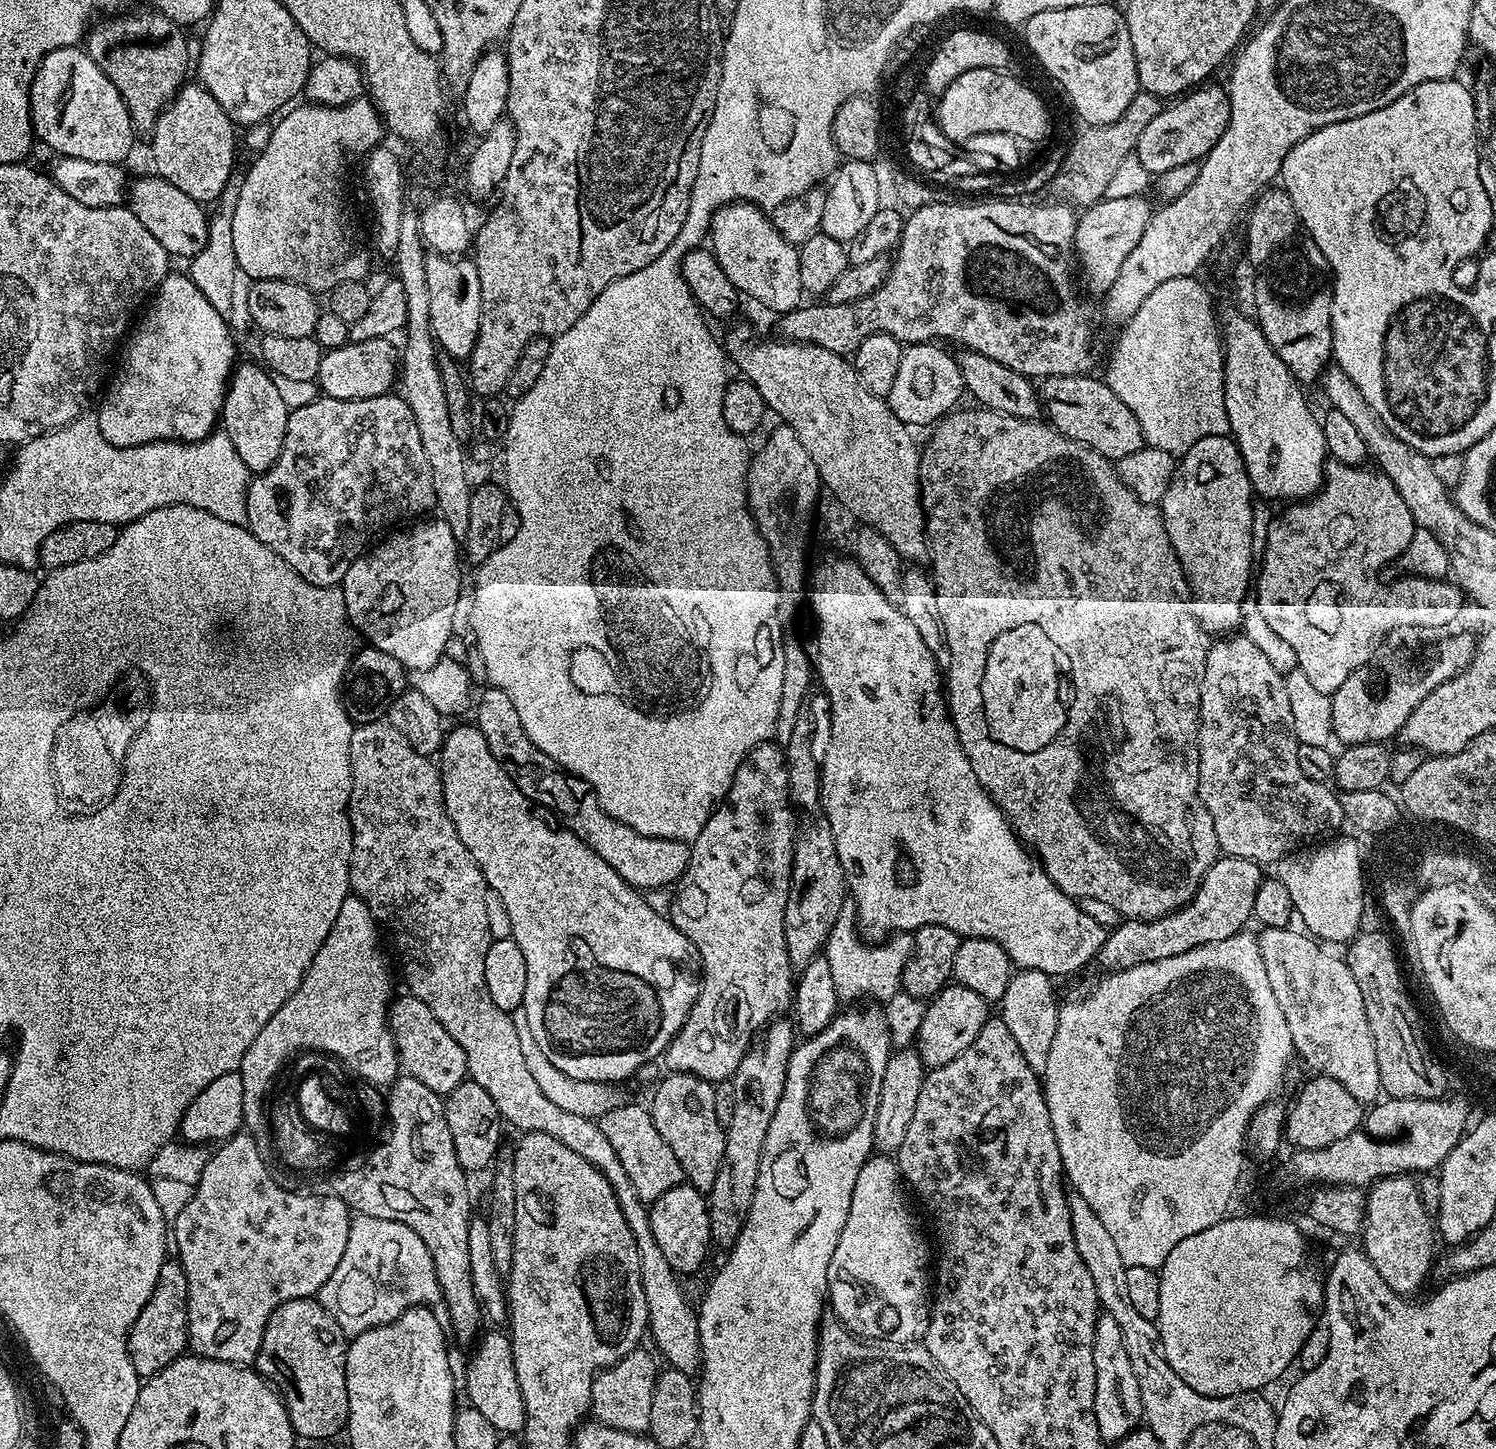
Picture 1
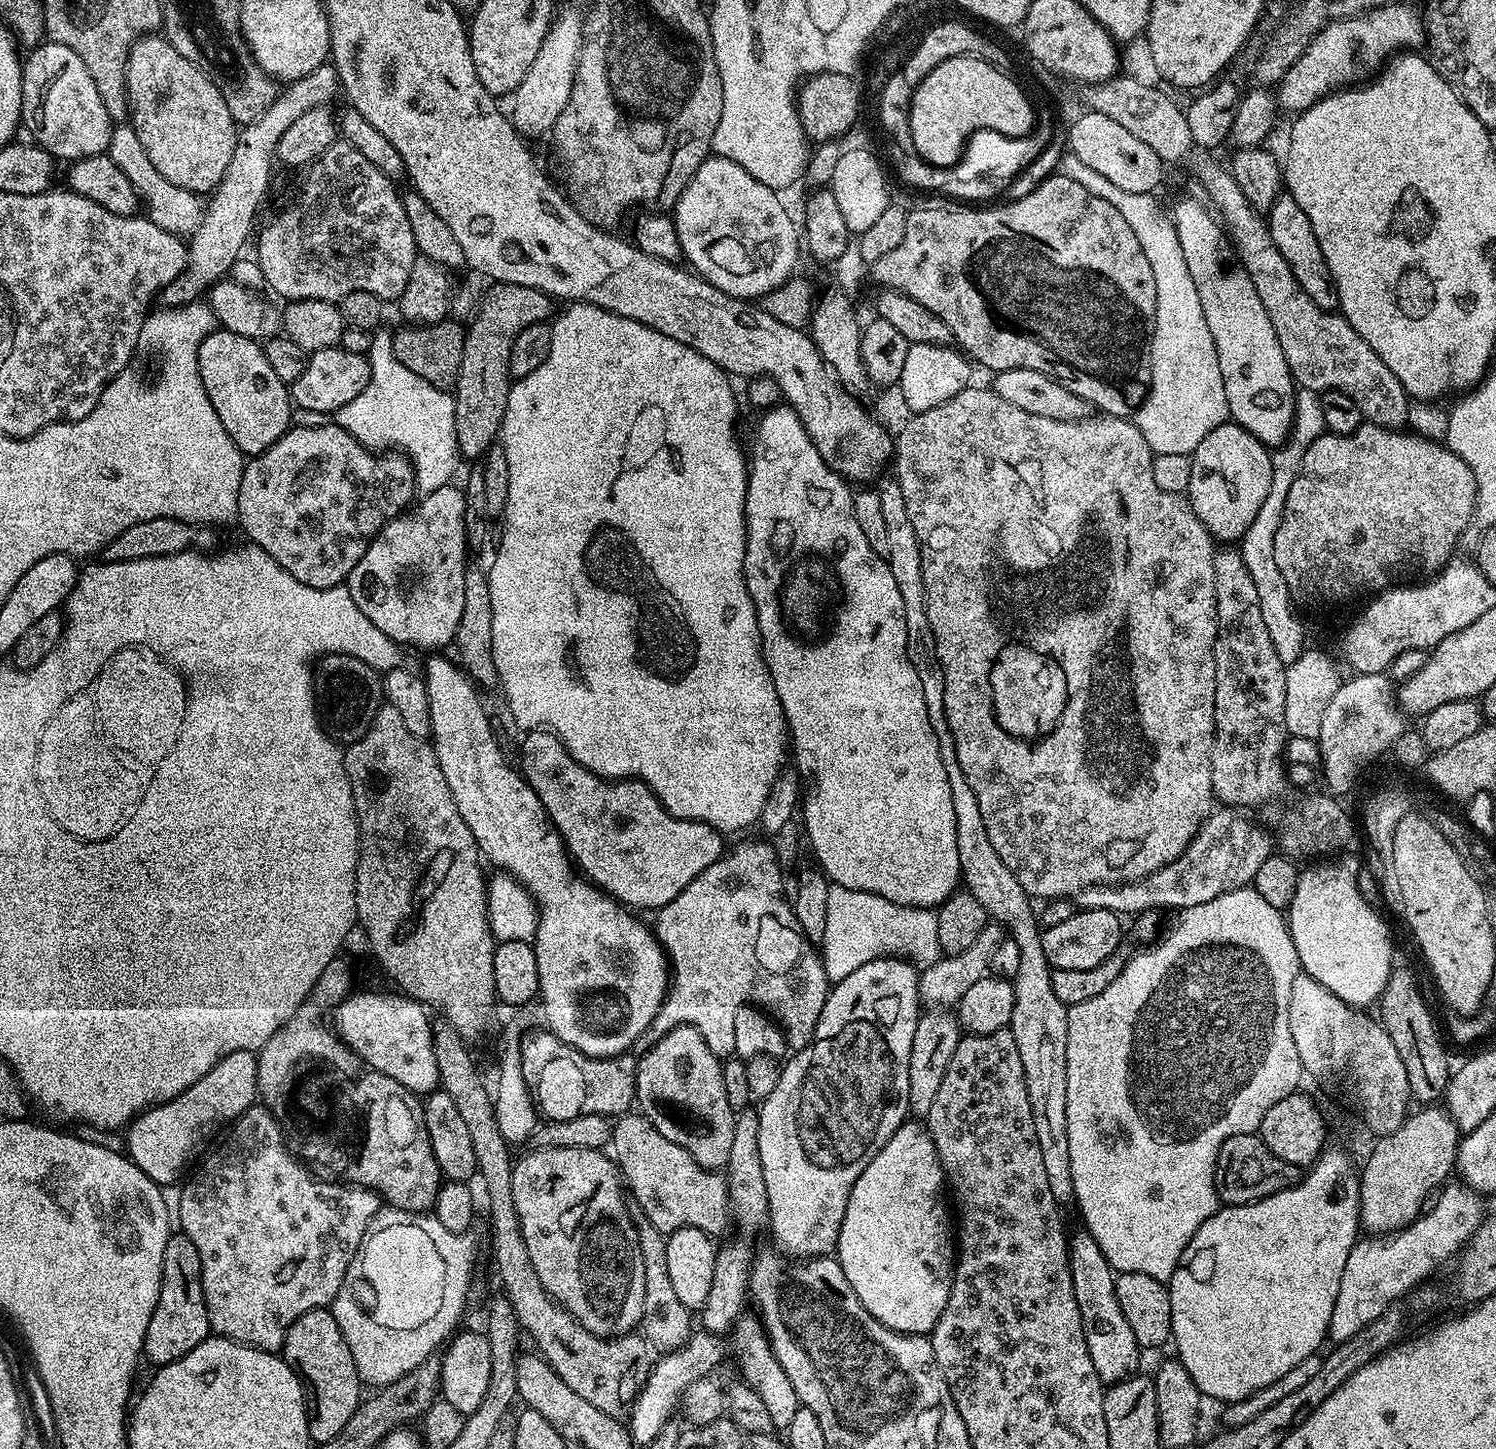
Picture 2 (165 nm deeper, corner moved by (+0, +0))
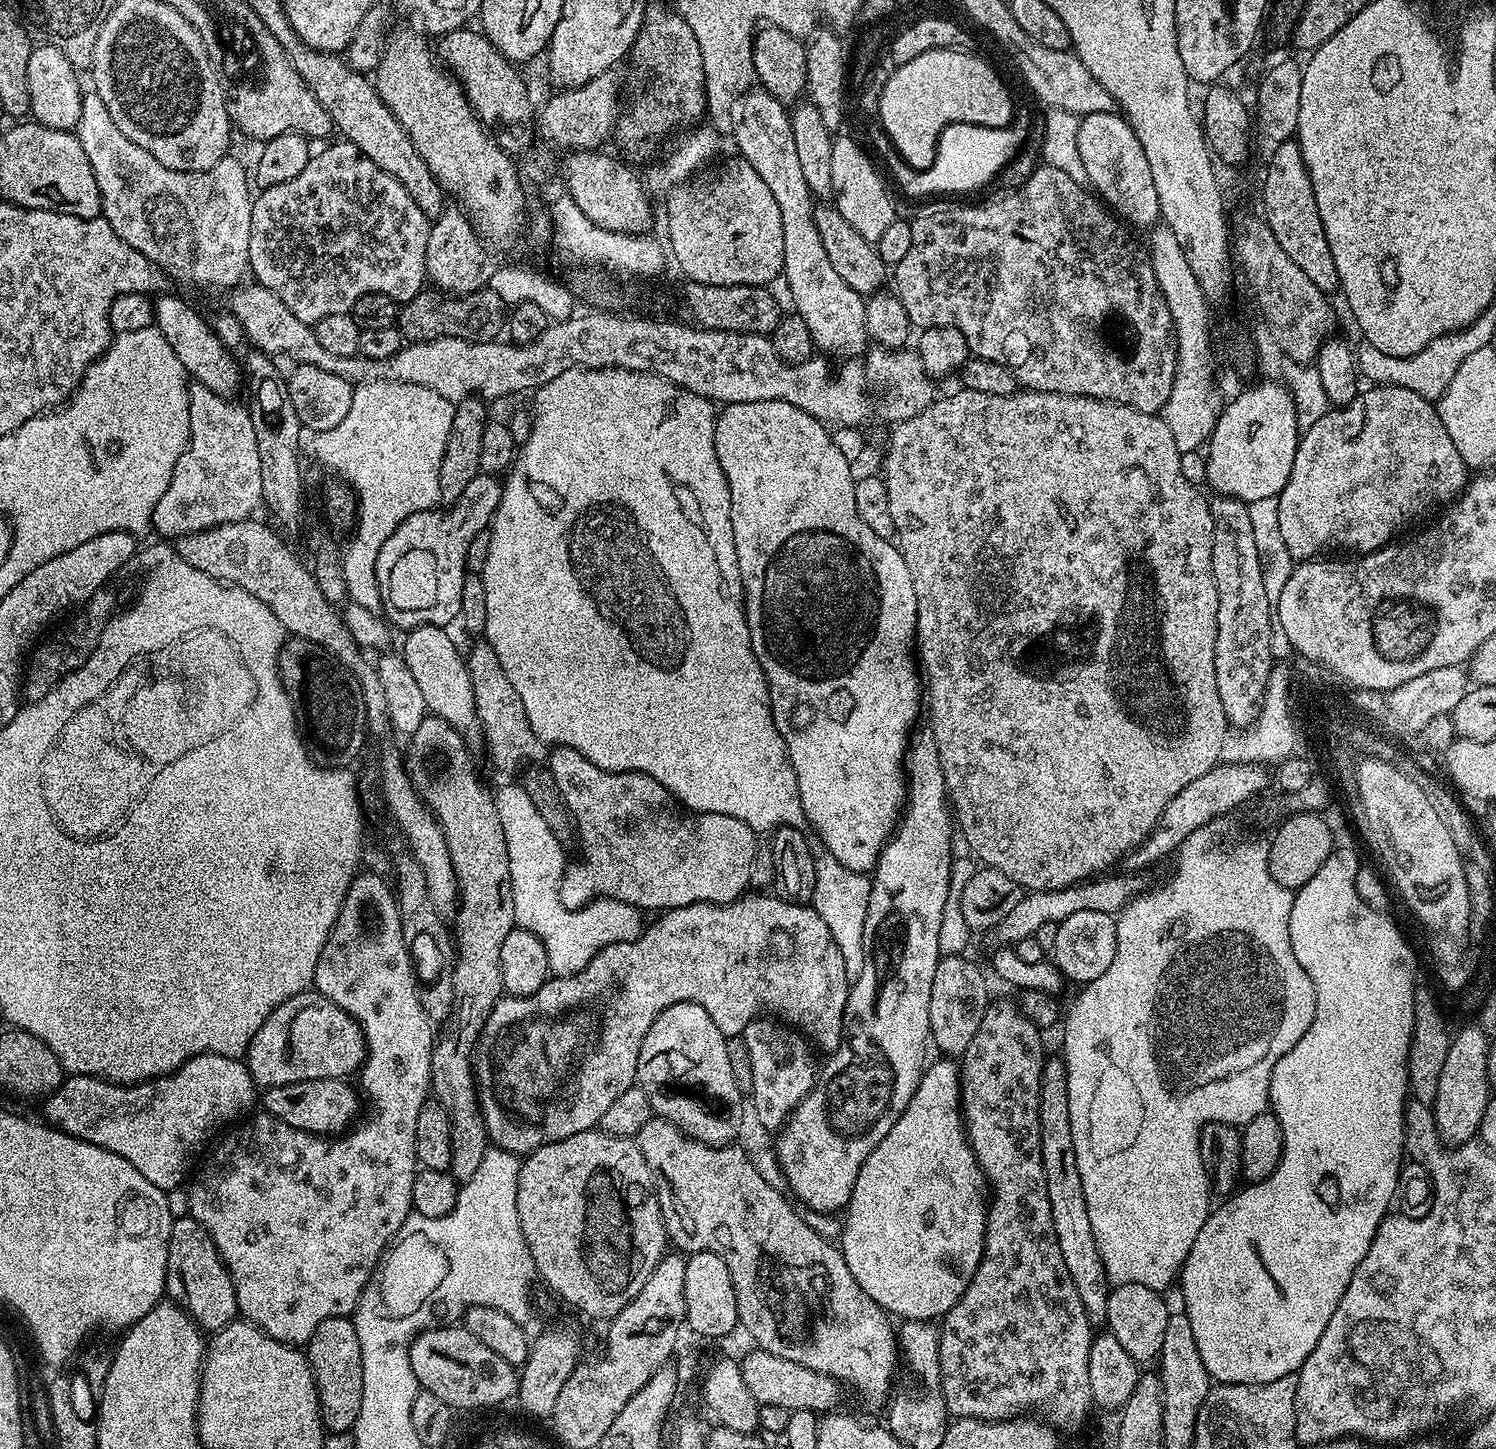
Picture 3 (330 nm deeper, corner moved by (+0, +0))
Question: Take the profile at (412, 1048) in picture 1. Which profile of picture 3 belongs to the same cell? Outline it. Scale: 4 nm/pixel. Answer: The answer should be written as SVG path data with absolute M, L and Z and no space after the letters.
M309 990L294 994L294 998L286 998L286 1002L282 1002L282 1006L278 1006L274 1014L266 1018L266 1022L262 1022L258 1034L254 1034L248 1047L246 1063L252 1081L261 1089L267 1090L274 1086L286 1086L290 1082L351 1077L351 1072L352 1075L359 1073L367 1054L368 1043L364 1040L364 1031L360 1029L360 1023L350 1014L346 1014L346 1010L330 1002L322 993Z

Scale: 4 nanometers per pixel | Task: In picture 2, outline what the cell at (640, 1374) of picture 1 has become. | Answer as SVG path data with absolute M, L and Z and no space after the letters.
M440 1018L433 1023L432 1037L434 1038L434 1056L438 1058L438 1070L440 1074L440 1088L450 1098L454 1098L454 1106L462 1113L462 1119L466 1127L470 1129L470 1138L474 1141L474 1154L476 1155L476 1170L479 1179L484 1179L484 1188L488 1191L488 1212L492 1215L492 1256L496 1259L496 1272L504 1283L503 1295L508 1297L514 1306L516 1321L520 1323L521 1329L532 1335L532 1340L537 1344L535 1347L542 1353L544 1360L574 1390L574 1394L582 1394L590 1406L598 1406L602 1414L610 1414L617 1418L624 1418L631 1413L636 1405L636 1399L646 1386L646 1382L652 1373L654 1363L654 1352L647 1340L640 1334L629 1334L626 1336L613 1336L605 1338L595 1336L586 1326L582 1326L564 1309L562 1304L556 1303L548 1291L538 1282L538 1274L534 1274L534 1266L528 1257L526 1242L522 1238L518 1210L514 1210L514 1186L512 1185L512 1165L514 1156L511 1156L510 1145L506 1138L502 1138L502 1130L498 1130L498 1118L496 1117L496 1105L493 1097L484 1089L480 1081L480 1072L468 1053L469 1045L463 1036L450 1026L448 1021Z

